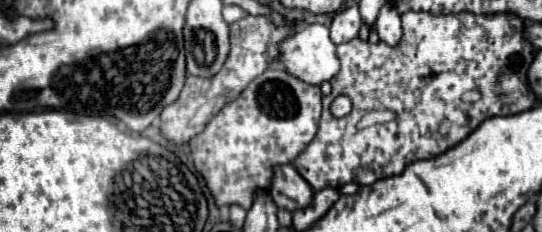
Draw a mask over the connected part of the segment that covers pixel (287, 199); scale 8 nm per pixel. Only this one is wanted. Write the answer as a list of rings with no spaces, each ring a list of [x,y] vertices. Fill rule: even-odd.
[[[291,164],[273,168],[269,194],[279,208],[285,208],[289,212],[297,208],[305,208],[313,198],[311,186],[299,176],[299,172]]]

